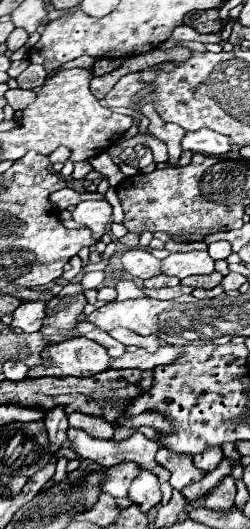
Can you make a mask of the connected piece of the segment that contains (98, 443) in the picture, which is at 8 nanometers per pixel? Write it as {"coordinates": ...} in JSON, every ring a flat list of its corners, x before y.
{"coordinates":[[69,427,67,437,73,441,73,445,71,445,73,451,77,451,85,459,95,461,101,467,113,467,123,461,135,461,141,469,155,473,161,483,169,479,167,469,159,467,159,463,155,461,155,453,157,453,159,445,155,441,147,439,139,431,123,441,115,441,115,439,103,441,103,439,93,439,79,429]]}

